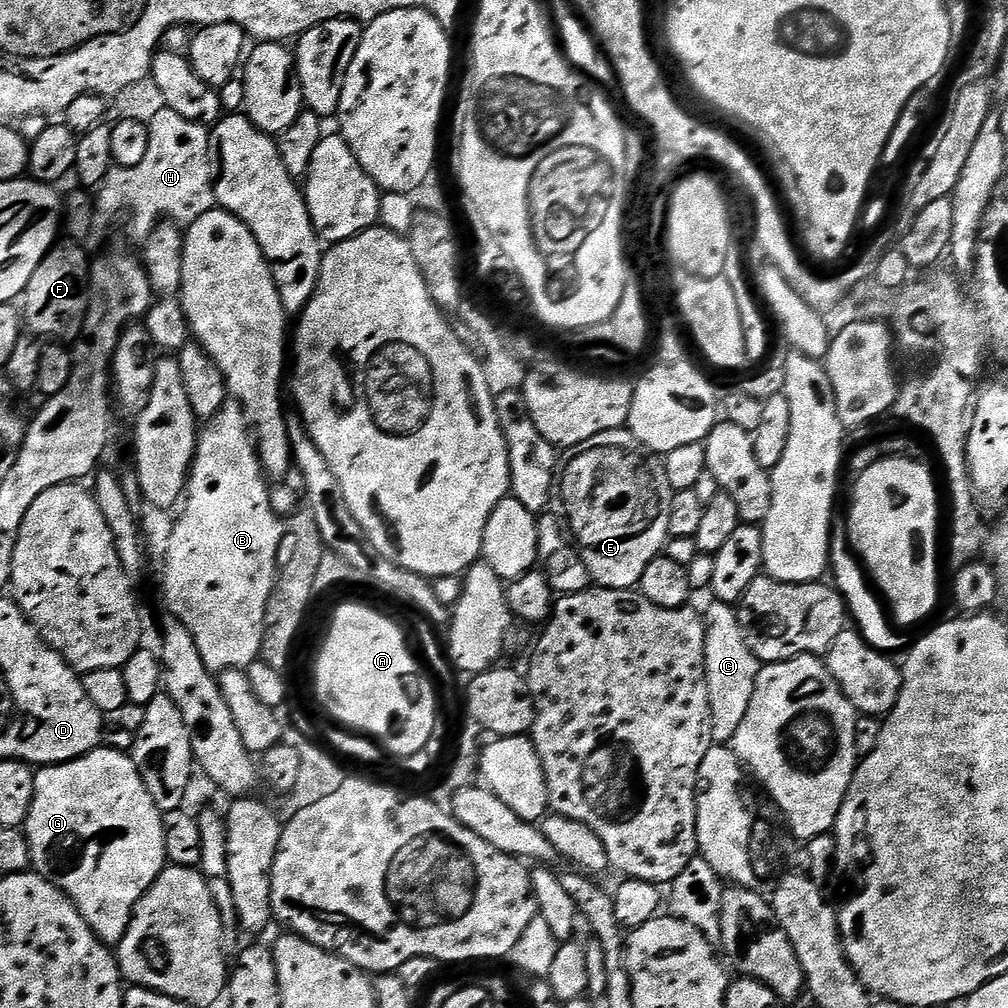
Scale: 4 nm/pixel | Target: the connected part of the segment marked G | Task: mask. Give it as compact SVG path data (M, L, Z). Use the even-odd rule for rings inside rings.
M103 746L95 748L93 752L88 752L84 756L79 756L77 760L71 760L65 764L49 764L41 767L36 772L34 802L30 806L28 820L22 829L28 841L31 867L39 872L40 875L46 877L53 886L61 888L71 898L72 905L80 911L82 918L90 926L90 930L94 930L96 937L109 946L119 945L120 939L126 934L126 930L130 926L132 911L136 909L136 904L144 897L146 890L150 890L150 886L164 872L168 864L164 830L164 818L161 810L154 802L154 798L150 798L150 790L146 790L146 786L134 766L131 755Z

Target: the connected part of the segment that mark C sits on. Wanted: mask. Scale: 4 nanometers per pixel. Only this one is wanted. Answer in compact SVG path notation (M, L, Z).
M712 602L708 612L703 613L706 630L706 686L710 694L712 715L712 742L716 746L731 745L742 718L754 698L754 682L762 667L758 657L746 646L737 609L730 604Z

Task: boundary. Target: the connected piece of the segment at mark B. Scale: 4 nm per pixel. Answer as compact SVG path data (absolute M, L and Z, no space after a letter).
M229 398L222 410L218 410L218 414L199 429L188 487L179 512L180 517L168 536L168 553L164 556L167 611L178 617L190 634L194 634L198 654L202 654L202 662L206 662L213 674L231 668L247 670L257 663L260 655L266 606L276 584L278 546L284 537L286 524L271 508L270 484L260 465L256 441L252 438L239 400Z

